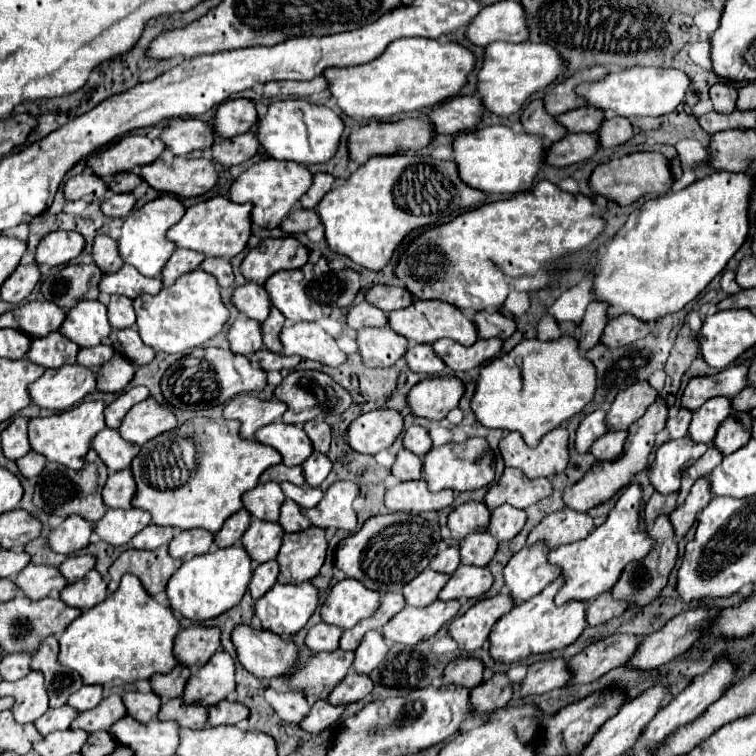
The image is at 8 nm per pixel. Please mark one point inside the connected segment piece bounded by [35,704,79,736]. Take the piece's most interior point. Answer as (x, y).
(54, 719)

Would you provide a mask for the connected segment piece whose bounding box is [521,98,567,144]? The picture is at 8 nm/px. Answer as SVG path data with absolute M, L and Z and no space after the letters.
M533 98L527 102L527 106L523 108L523 114L521 114L521 122L523 122L527 134L543 136L547 140L547 144L567 136L565 128L561 128L561 124L557 124L557 118L549 116L549 112L545 112L541 98Z

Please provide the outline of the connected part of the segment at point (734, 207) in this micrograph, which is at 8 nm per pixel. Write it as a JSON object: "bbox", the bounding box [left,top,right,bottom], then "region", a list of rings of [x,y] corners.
{"bbox":[593,170,753,322],"region":[[[717,170],[679,192],[651,198],[639,210],[635,210],[625,224],[625,236],[615,236],[607,244],[605,254],[597,258],[601,270],[593,280],[593,292],[597,300],[609,302],[609,318],[627,312],[637,316],[639,320],[653,322],[665,314],[679,312],[685,304],[689,304],[719,272],[723,272],[727,262],[747,240],[751,228],[749,202],[753,190],[753,172],[735,174]]]}

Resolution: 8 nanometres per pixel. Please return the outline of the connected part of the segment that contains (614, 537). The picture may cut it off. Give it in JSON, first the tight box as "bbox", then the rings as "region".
{"bbox":[549,484,653,604],"region":[[[629,484],[617,500],[615,508],[609,512],[609,518],[587,538],[549,552],[549,562],[561,566],[561,572],[565,576],[565,586],[555,596],[555,604],[563,604],[567,600],[595,600],[599,594],[611,590],[613,584],[617,584],[621,572],[629,562],[643,560],[653,550],[653,540],[647,532],[647,524],[643,524],[641,520],[641,508],[641,488],[639,484]]]}

